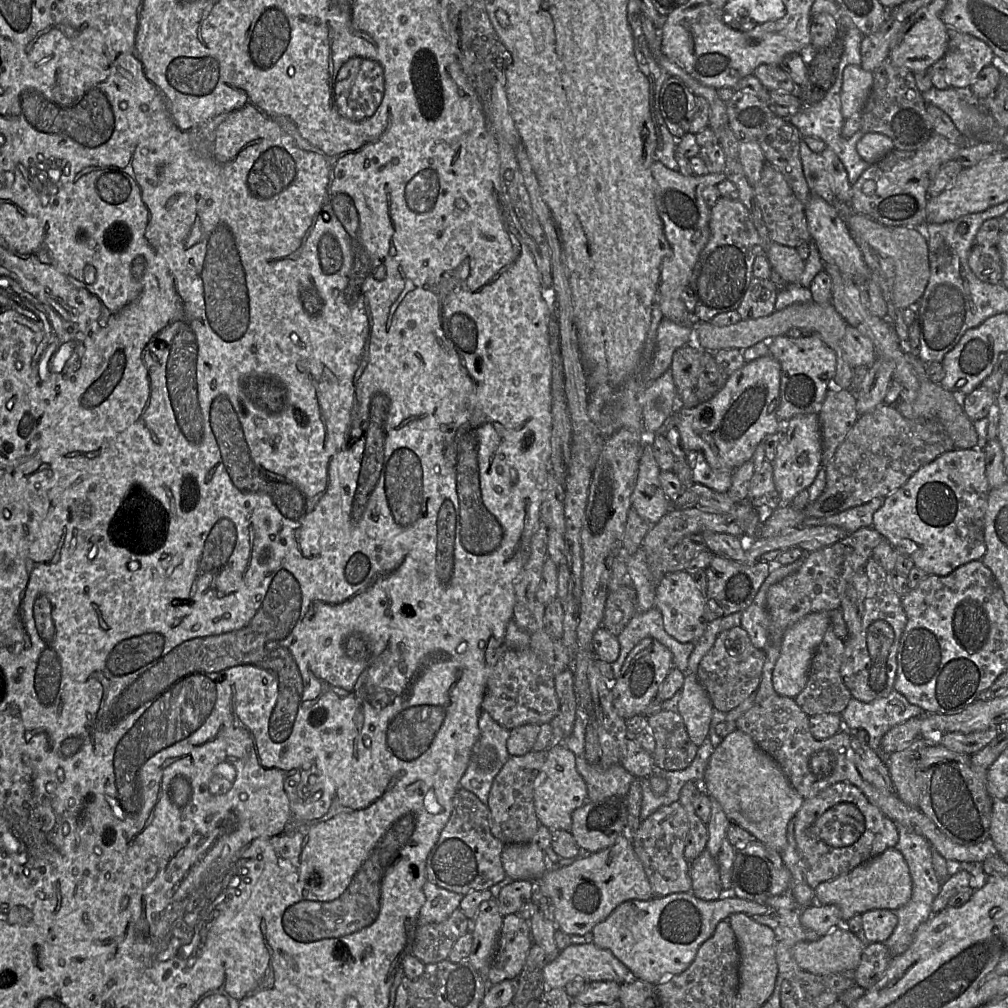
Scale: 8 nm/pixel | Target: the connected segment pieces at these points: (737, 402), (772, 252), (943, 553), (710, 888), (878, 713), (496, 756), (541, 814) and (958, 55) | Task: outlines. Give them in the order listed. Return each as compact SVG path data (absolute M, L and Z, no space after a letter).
M770 354L745 363L729 376L725 386L710 400L692 408L682 408L676 417L682 447L687 453L700 451L710 467L719 471L734 471L753 455L757 445L782 425L776 416L779 404L781 366Z
M772 242L765 252L773 272L784 283L797 283L805 268L805 261L796 248Z
M954 449L945 452L938 456L932 462L922 466L916 471L907 482L899 487L894 492L884 497L883 505L874 513L873 524L874 528L886 539L895 550L900 550L905 553L913 561L914 566L921 569L928 575L947 576L958 567L967 564L971 561L981 560L986 552L986 545L984 540L984 526L985 526L985 513L988 504L988 495L990 487L985 472L985 454L980 449Z
M707 849L690 863L690 877L690 892L699 899L712 901L725 894L721 886L718 863Z
M894 689L887 697L868 703L852 697L841 718L848 731L863 729L869 734L868 745L886 764L889 754L881 748L883 736L893 727L924 713Z
M485 711L480 712L478 727L480 731L479 738L473 745L468 767L460 780L460 787L471 791L484 804L487 804L493 781L510 757L507 750L510 730L494 721Z
M561 744L549 748L546 761L535 781L534 805L540 824L550 830L570 832L573 811L587 801L587 786L576 768L574 753Z
M948 27L948 46L943 59L948 87L970 87L980 71L994 62L994 53L984 41Z

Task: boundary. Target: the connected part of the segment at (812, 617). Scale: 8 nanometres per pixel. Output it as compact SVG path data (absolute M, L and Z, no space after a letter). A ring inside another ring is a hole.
M819 611L804 616L785 632L772 678L773 687L778 695L794 699L804 689L815 650L829 626L829 611Z

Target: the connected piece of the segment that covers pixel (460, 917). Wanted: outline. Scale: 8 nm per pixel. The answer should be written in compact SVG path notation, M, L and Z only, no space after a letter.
M460 909L442 922L418 925L411 954L424 964L446 960L457 939L471 932L471 925L472 920Z

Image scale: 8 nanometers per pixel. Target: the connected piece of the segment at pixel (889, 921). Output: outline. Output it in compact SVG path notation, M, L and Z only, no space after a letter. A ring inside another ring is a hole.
M873 909L862 915L862 934L866 942L885 942L898 923L897 914L890 909Z

